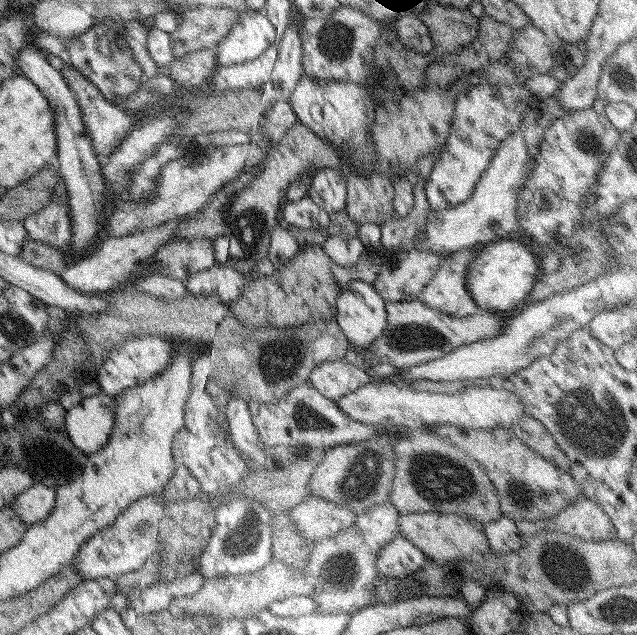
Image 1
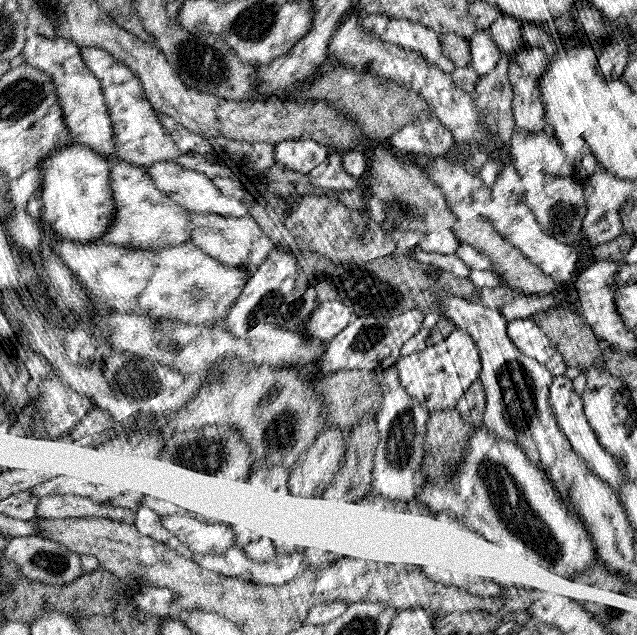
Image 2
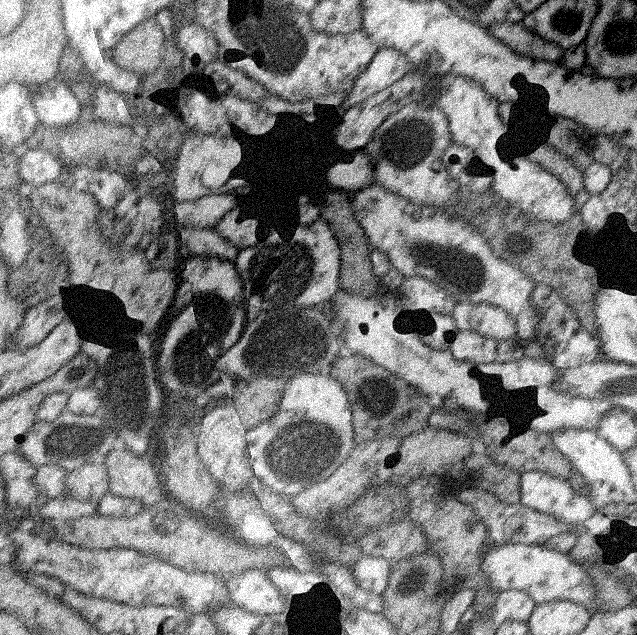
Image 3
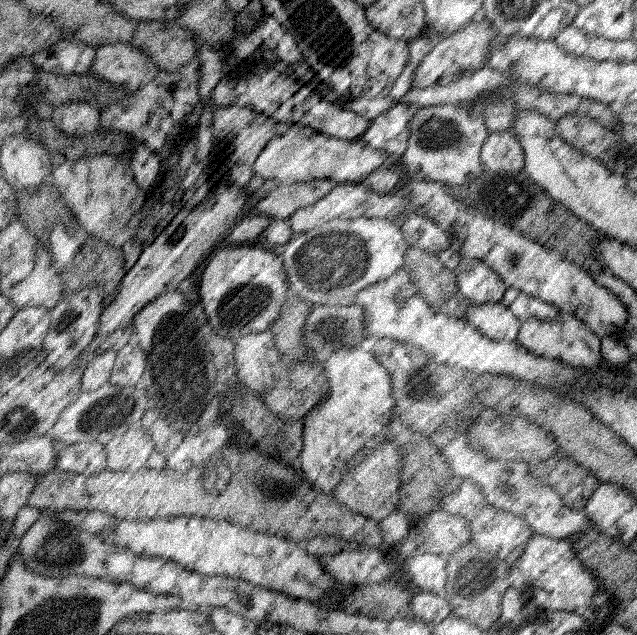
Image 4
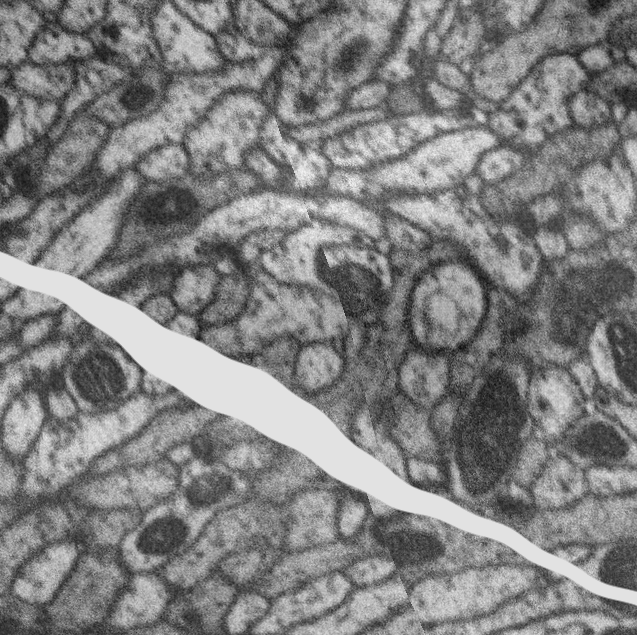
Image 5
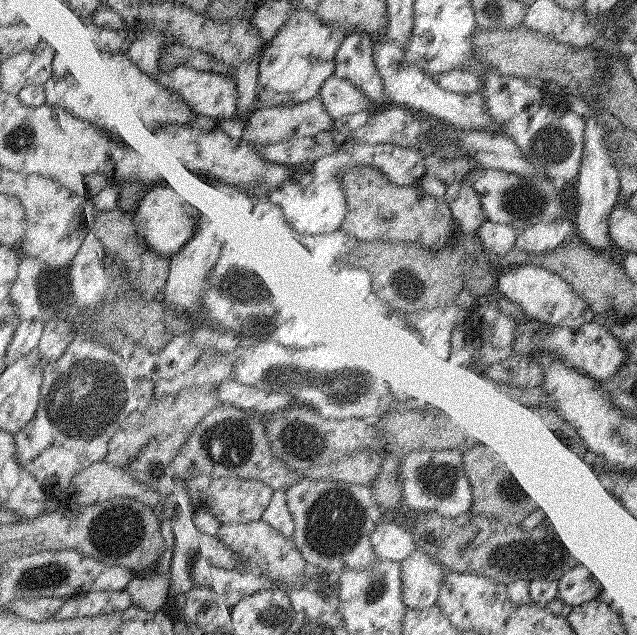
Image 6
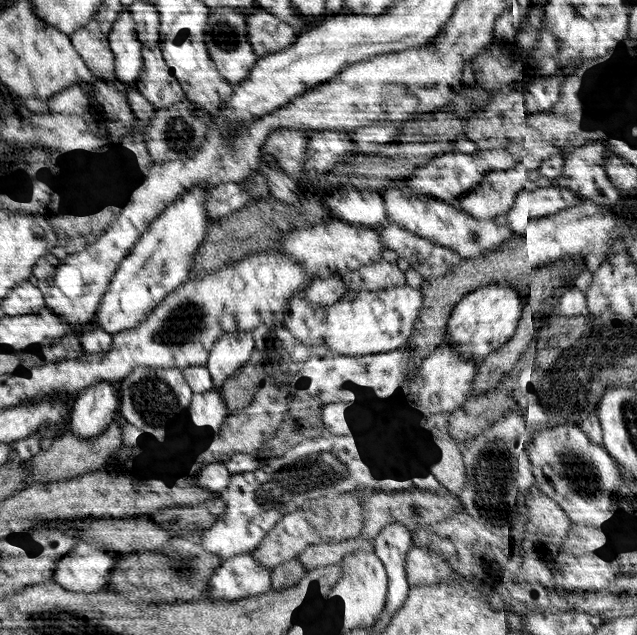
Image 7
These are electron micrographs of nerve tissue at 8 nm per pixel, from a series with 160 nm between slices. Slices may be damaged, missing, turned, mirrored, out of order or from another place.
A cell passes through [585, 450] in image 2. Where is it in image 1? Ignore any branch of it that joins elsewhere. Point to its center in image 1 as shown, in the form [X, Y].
[88, 424]

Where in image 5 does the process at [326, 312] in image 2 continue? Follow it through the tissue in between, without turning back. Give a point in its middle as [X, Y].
[317, 368]

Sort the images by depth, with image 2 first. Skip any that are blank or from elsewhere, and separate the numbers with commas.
2, 1, 6, 7, 5, 4, 3

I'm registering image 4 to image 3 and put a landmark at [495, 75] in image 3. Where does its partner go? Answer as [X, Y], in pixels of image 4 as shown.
[545, 70]

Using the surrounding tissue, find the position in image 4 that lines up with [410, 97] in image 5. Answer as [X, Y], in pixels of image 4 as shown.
[265, 62]

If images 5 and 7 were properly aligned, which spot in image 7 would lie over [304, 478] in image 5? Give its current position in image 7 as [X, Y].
[349, 487]

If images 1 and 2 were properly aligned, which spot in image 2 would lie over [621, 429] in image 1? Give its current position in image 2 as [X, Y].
[21, 422]

